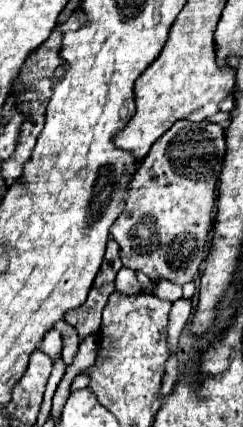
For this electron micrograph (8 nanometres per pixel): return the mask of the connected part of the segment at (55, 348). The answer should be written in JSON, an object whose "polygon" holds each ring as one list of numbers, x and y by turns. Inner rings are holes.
{"polygon":[[51,328,51,330,45,334,45,338,43,338,43,342,41,342,41,350,43,350,45,354,49,354,53,360,59,360,59,358,61,358,63,342,61,342,61,334,59,334,55,328]]}

